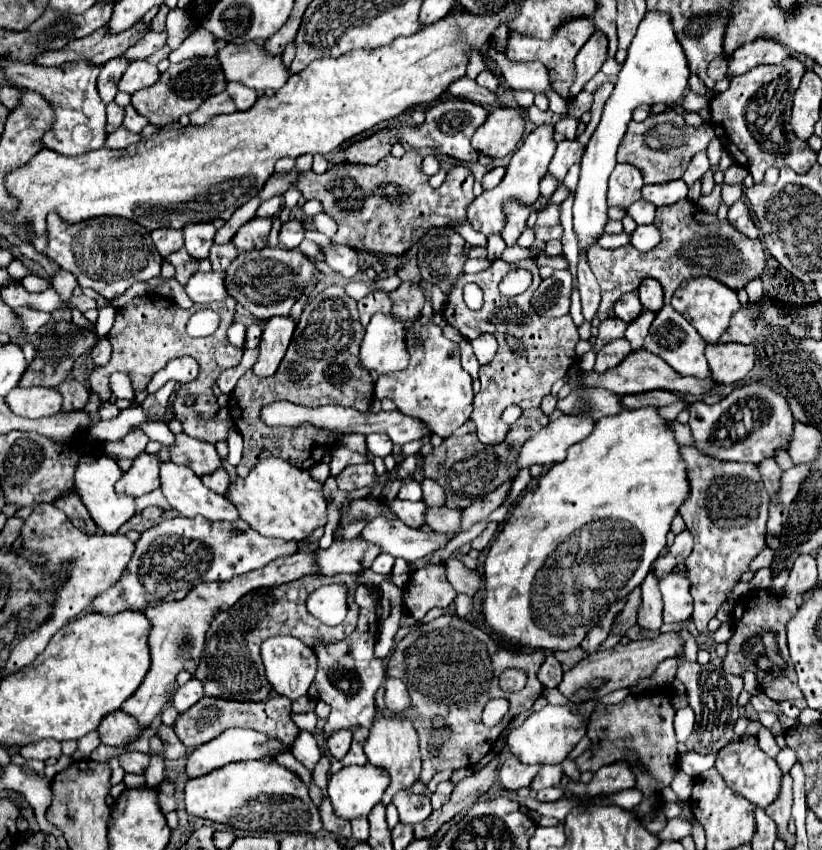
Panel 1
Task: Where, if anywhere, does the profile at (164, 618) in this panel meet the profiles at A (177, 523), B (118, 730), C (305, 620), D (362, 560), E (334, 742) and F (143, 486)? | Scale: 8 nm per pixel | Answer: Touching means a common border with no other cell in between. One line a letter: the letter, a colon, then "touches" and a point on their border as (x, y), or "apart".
A: touches (222, 581)
B: touches (132, 717)
C: touches (237, 601)
D: touches (316, 561)
E: apart
F: apart

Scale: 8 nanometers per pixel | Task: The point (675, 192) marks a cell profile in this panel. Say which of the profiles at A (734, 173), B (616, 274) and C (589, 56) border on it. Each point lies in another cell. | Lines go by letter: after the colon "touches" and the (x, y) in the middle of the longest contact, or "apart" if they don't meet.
A: apart
B: touches (671, 203)
C: apart

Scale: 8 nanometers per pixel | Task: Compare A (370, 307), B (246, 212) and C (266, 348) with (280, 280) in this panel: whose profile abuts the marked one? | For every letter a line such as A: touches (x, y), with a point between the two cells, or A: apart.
A: apart
B: apart
C: touches (276, 316)

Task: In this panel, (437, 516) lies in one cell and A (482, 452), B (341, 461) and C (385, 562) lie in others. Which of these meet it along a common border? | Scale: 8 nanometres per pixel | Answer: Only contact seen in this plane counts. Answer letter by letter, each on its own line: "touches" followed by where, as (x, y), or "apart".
A: touches (452, 508)
B: apart
C: apart

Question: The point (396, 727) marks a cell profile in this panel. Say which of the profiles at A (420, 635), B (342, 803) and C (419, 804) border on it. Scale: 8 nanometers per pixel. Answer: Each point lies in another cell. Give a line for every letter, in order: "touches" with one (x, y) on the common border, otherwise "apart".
A: touches (417, 742)
B: touches (386, 773)
C: touches (399, 791)

